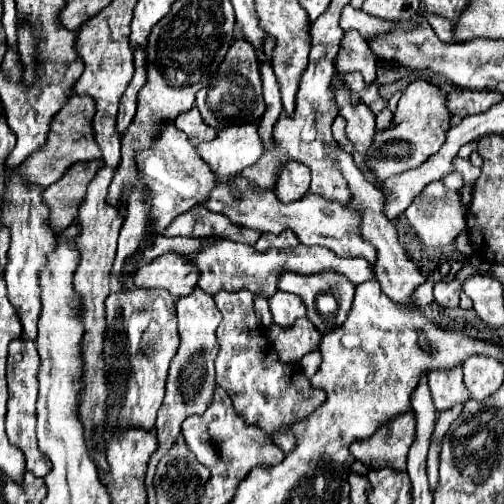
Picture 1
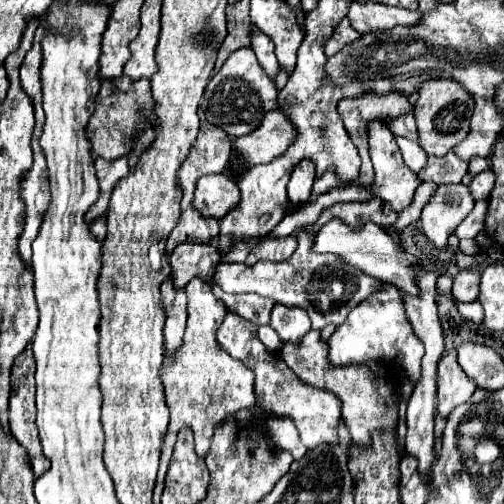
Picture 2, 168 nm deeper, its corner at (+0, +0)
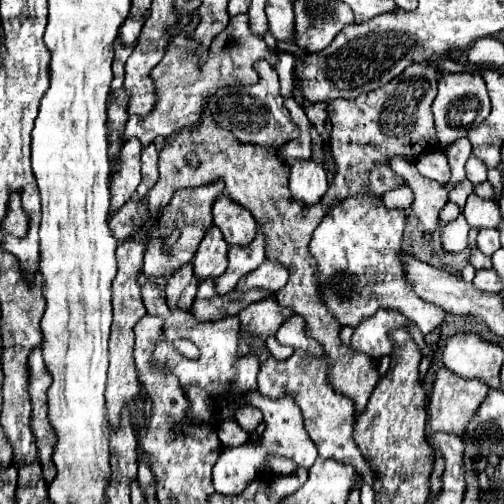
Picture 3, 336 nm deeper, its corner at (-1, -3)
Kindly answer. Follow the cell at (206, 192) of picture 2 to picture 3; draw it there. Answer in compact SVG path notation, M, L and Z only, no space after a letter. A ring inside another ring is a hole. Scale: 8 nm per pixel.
M226 194L220 196L214 204L214 226L222 230L224 240L228 244L248 246L256 238L256 220L254 216L244 210L244 206L230 200Z

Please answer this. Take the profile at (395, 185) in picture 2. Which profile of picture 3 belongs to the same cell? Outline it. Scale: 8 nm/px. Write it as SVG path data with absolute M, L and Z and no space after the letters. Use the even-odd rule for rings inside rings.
M400 158L390 160L390 166L412 188L414 192L412 212L418 216L424 230L428 230L430 234L438 232L438 226L440 226L438 214L448 202L448 190L442 184L420 176L420 172L416 172L416 164L408 164L408 160L400 160Z

